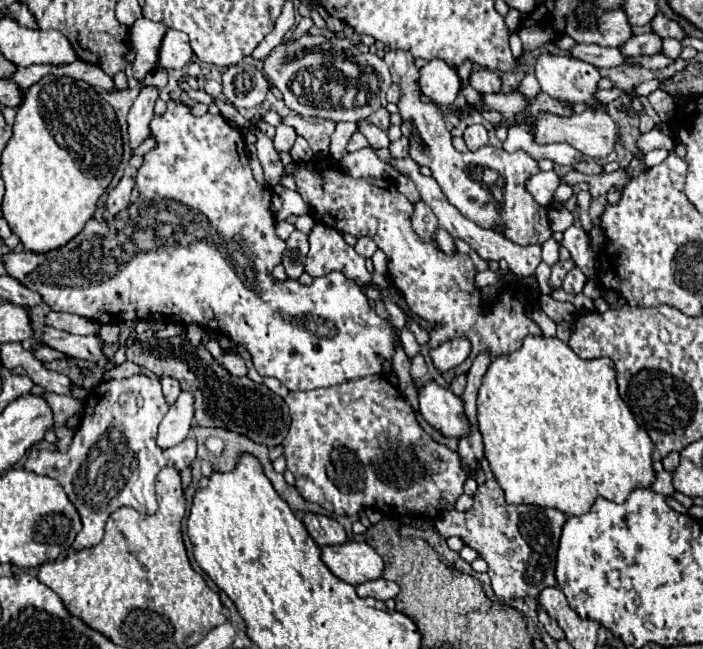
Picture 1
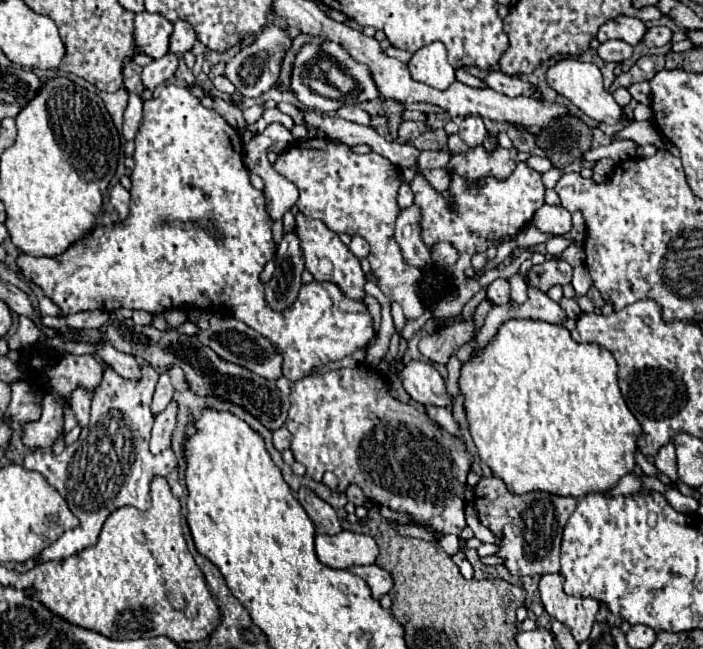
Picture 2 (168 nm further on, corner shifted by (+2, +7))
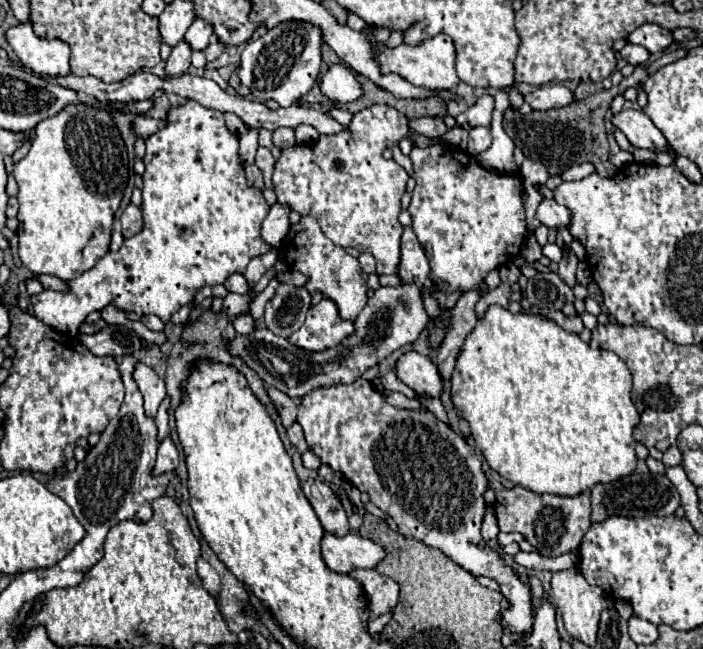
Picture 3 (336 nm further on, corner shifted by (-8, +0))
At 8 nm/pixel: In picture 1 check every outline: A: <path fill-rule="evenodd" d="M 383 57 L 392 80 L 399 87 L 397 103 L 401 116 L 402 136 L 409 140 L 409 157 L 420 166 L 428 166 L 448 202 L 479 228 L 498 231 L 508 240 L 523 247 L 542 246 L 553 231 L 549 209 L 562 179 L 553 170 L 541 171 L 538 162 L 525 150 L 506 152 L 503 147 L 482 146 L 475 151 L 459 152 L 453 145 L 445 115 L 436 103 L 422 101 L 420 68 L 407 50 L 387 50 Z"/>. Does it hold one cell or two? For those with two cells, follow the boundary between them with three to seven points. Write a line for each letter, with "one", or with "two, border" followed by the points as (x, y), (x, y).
A: two, border (541, 171), (535, 173), (525, 183), (525, 186), (538, 203), (549, 206)

